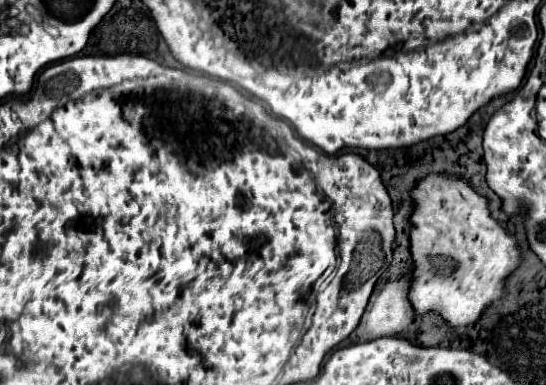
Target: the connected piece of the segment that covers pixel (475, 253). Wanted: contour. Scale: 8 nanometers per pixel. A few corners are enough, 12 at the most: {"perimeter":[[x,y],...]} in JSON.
{"perimeter":[[456,176],[414,190],[410,302],[466,326],[520,250]]}

